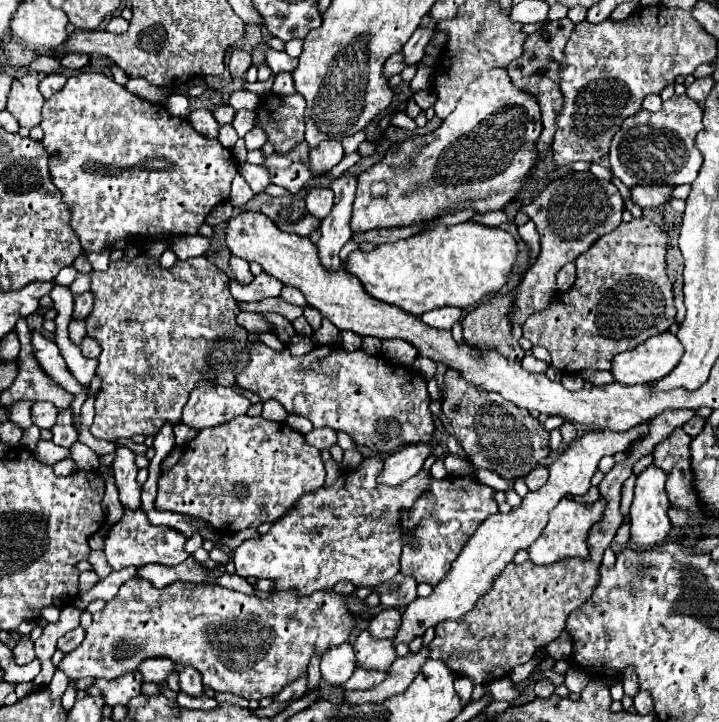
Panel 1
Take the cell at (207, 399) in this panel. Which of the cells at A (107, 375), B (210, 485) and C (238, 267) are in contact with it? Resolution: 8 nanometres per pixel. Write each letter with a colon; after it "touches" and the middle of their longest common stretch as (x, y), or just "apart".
A: touches (194, 387)
B: touches (222, 423)
C: apart

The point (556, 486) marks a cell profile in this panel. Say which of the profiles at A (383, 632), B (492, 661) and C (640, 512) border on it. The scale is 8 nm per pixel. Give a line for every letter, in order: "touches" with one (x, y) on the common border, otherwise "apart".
A: touches (400, 625)
B: touches (477, 598)
C: apart

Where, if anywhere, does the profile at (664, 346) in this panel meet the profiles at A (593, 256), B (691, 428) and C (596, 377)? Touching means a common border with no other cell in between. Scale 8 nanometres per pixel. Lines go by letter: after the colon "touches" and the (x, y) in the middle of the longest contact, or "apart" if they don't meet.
A: touches (635, 347)
B: apart
C: touches (612, 375)

